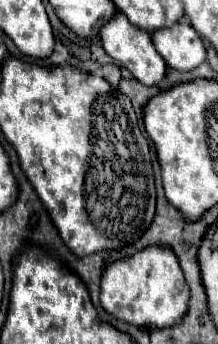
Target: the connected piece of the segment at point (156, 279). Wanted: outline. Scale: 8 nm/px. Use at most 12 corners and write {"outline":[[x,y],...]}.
{"outline":[[171,248],[111,262],[101,306],[135,326],[171,328],[189,288]]}

